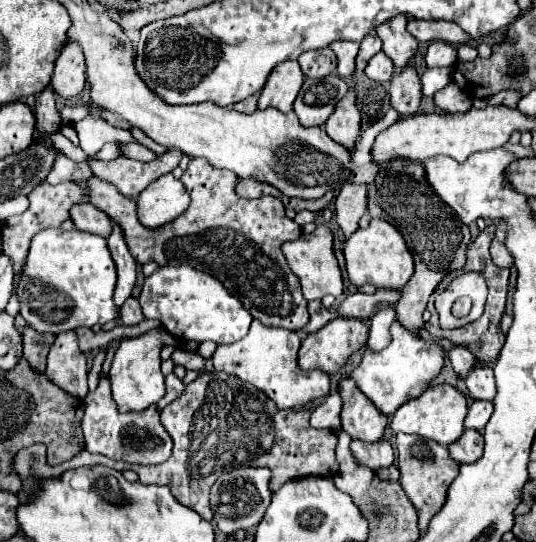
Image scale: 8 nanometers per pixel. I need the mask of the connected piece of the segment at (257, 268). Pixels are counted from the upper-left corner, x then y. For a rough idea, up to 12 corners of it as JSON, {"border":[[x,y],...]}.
{"border":[[193,159],[183,215],[157,229],[95,175],[91,205],[137,263],[215,275],[263,325],[299,333],[307,301],[277,197]]}

